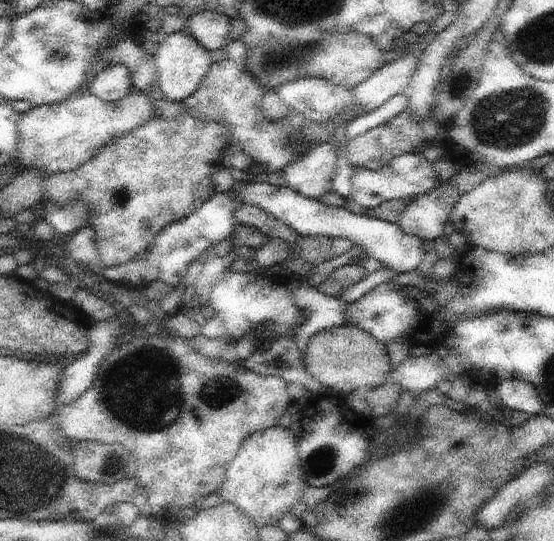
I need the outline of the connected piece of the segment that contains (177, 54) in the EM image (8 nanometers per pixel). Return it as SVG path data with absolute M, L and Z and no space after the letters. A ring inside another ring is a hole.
M186 28L161 37L159 48L154 55L159 75L158 94L173 102L182 102L193 96L214 63L209 51L203 48Z

